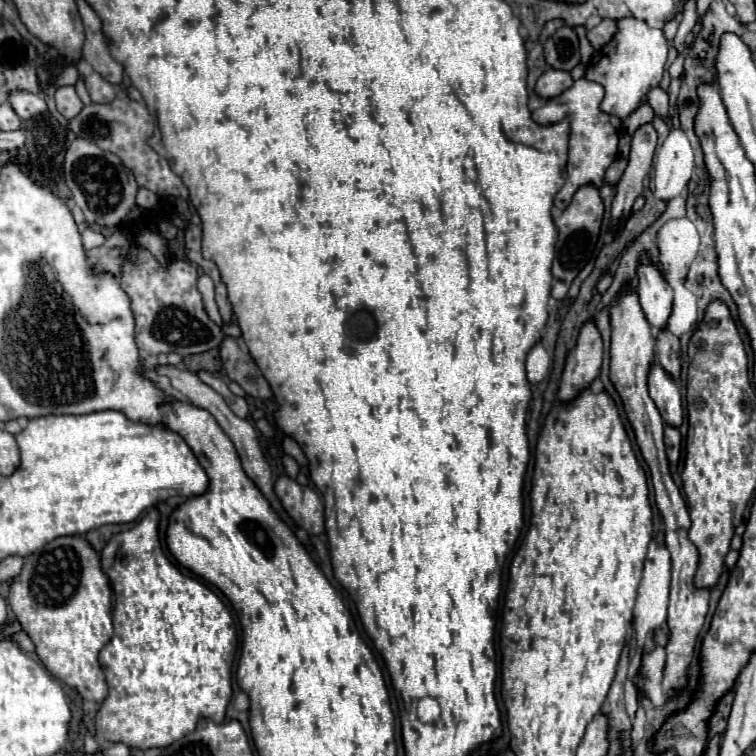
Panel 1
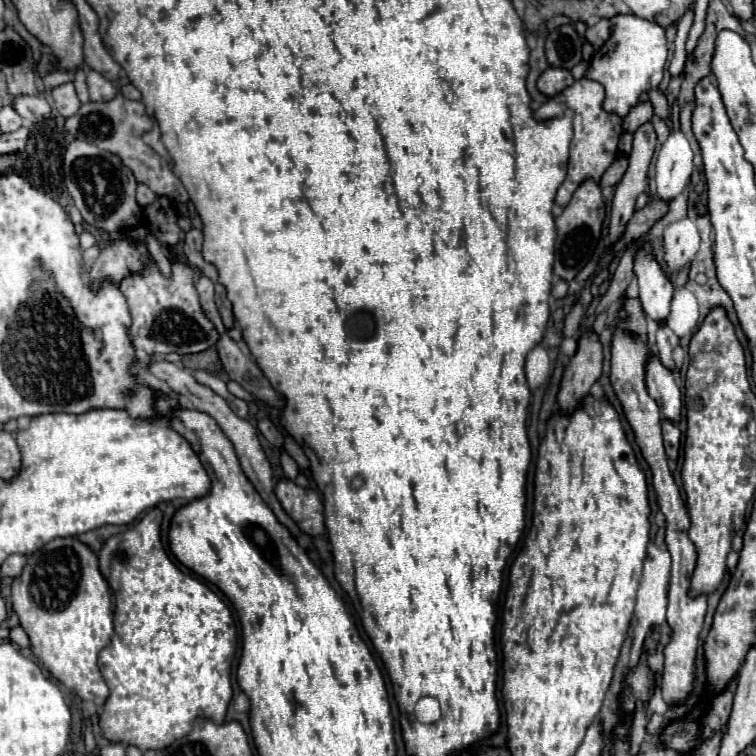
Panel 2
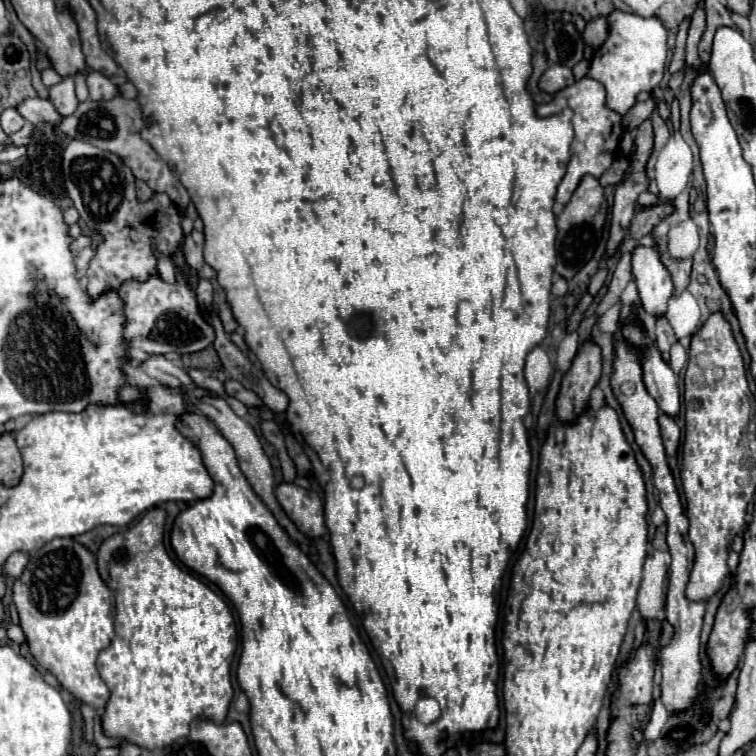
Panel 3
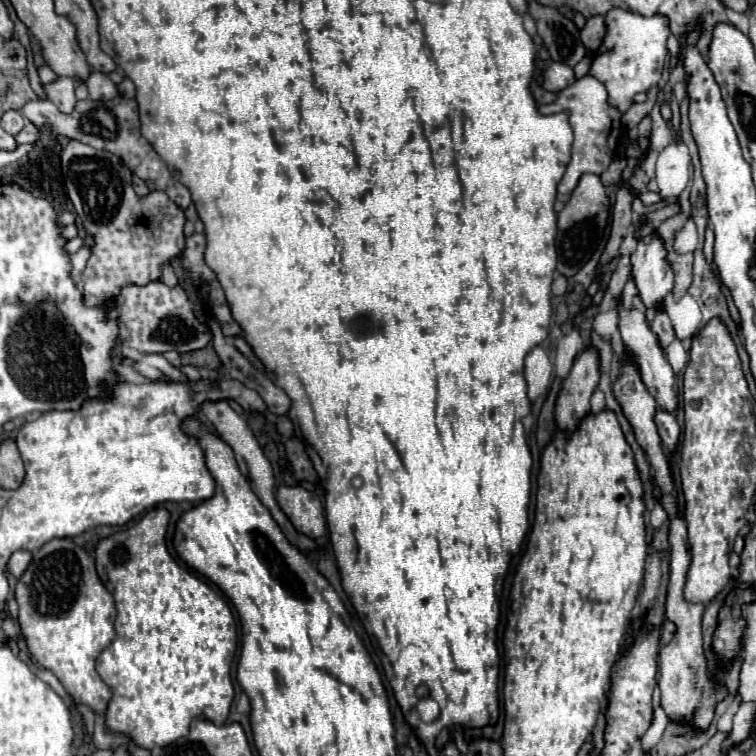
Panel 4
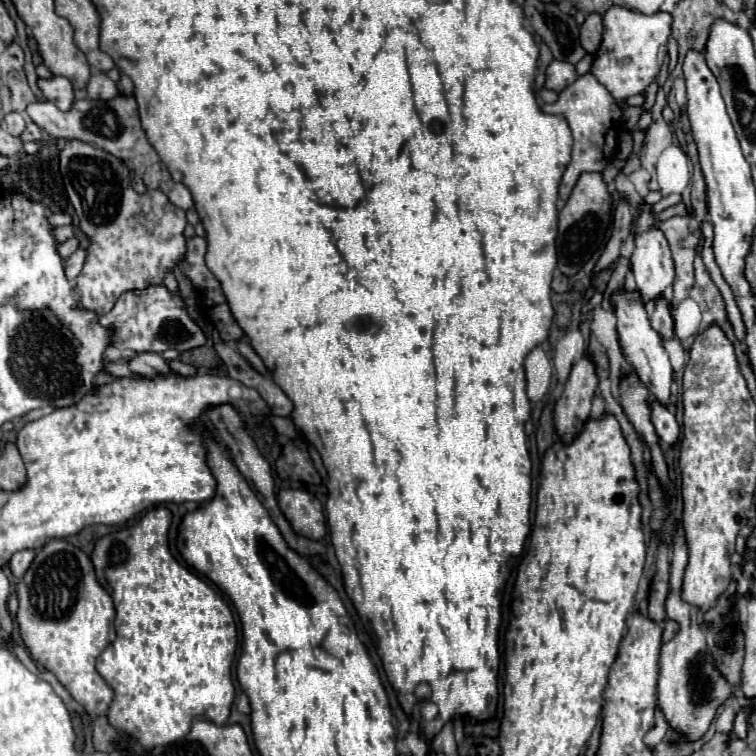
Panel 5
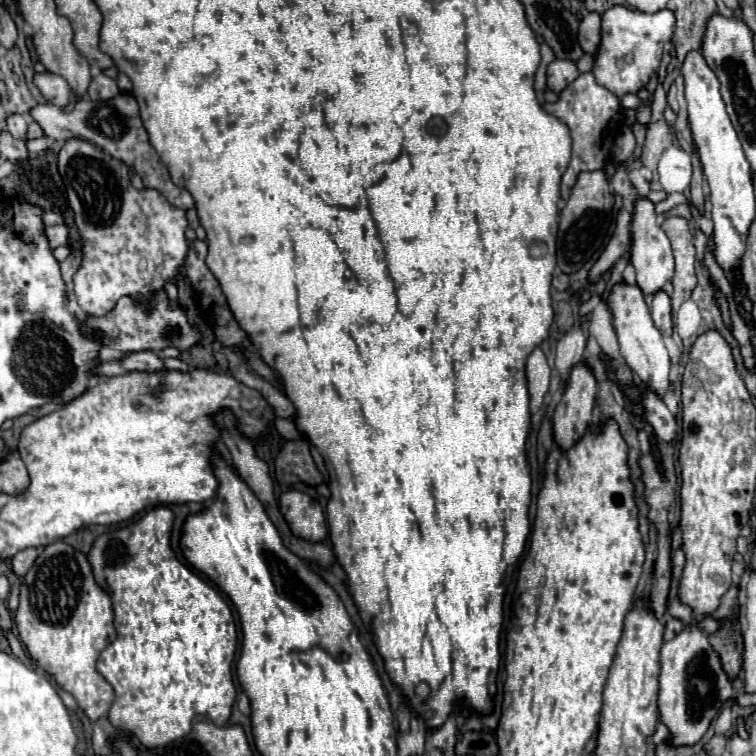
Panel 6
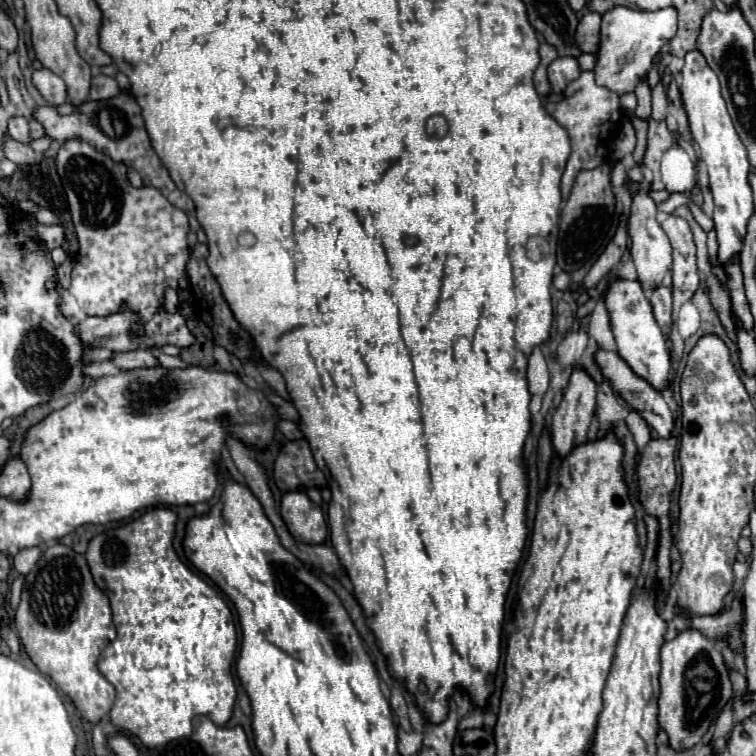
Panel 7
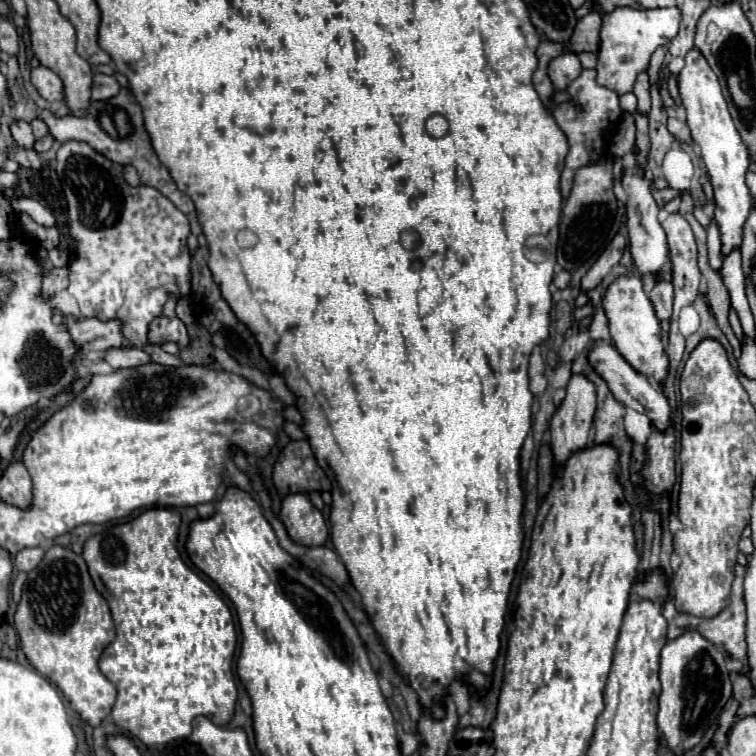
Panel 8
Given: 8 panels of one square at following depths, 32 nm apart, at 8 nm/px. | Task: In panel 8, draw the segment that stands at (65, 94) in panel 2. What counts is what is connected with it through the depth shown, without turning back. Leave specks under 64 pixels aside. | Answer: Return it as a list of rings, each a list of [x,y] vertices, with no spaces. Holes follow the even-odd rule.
[[[36,66],[32,68],[30,78],[42,98],[48,102],[62,102],[62,80],[52,70],[46,66]]]

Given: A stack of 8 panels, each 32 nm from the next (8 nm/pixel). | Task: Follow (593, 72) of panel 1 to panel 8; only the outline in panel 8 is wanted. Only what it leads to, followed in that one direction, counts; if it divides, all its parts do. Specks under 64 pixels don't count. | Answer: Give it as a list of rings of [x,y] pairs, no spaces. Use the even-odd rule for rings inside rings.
[[[616,8],[602,18],[600,50],[596,64],[596,80],[600,86],[612,88],[616,94],[632,92],[638,72],[648,68],[650,56],[658,46],[666,46],[680,28],[680,10],[678,8]]]

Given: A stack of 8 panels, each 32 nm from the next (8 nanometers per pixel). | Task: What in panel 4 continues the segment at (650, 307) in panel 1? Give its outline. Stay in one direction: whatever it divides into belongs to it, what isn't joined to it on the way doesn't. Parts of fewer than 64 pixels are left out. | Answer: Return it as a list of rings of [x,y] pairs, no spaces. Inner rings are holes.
[[[652,232],[650,240],[638,240],[632,254],[632,274],[646,308],[656,308],[674,286],[674,272],[666,260],[664,240]]]

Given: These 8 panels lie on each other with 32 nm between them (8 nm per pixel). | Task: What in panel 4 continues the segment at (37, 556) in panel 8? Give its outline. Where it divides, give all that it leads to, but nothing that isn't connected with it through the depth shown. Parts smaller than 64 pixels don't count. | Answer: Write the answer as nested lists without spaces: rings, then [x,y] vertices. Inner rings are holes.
[[[28,550],[14,552],[12,558],[8,560],[8,570],[10,570],[10,574],[12,574],[14,578],[20,578],[20,576],[24,574],[24,570],[28,568],[30,560],[32,560],[32,552],[28,552]]]

